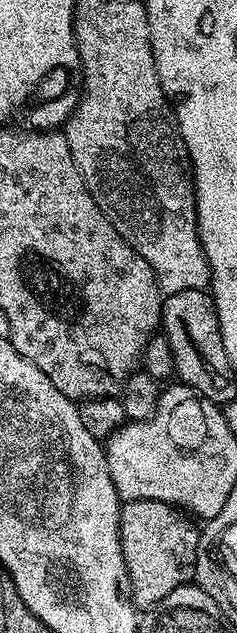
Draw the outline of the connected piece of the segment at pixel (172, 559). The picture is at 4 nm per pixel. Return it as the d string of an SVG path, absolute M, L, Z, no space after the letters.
M133 499L120 506L119 536L127 570L125 579L129 584L129 598L136 608L154 608L173 589L192 582L200 528L190 521L180 508L152 499Z

